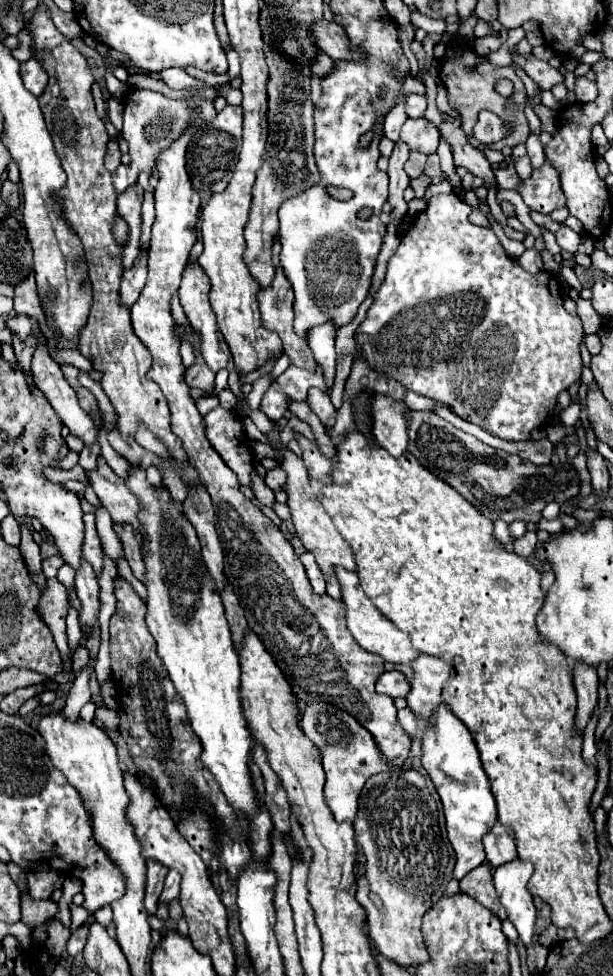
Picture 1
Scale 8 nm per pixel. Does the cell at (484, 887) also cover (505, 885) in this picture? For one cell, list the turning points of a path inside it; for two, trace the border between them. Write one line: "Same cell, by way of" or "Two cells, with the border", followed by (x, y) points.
Two cells, with the border (492, 869), (494, 887), (496, 893), (498, 894), (498, 899), (500, 900), (500, 903), (506, 910), (507, 918)

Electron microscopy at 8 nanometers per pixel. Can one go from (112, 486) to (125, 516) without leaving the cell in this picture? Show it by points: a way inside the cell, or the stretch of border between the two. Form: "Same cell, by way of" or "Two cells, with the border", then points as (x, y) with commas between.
Same cell, by way of (113, 502)

